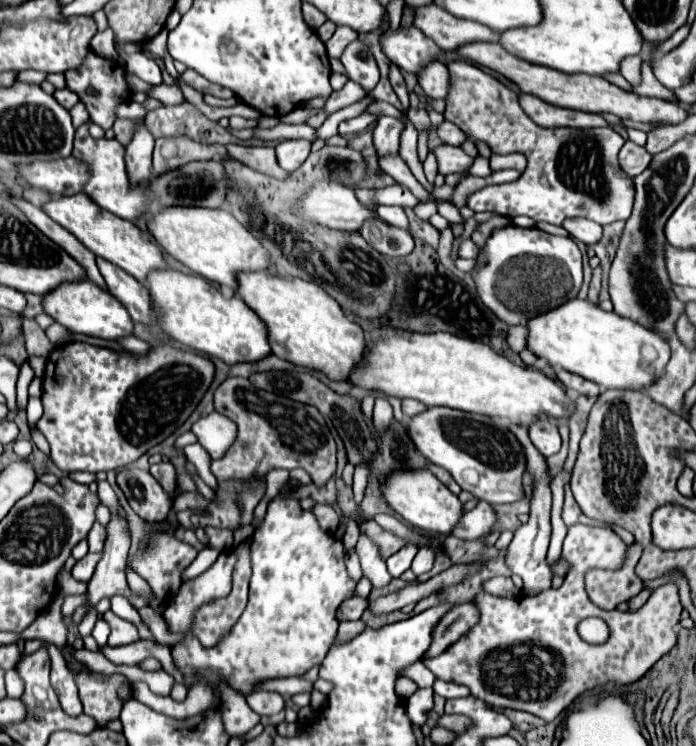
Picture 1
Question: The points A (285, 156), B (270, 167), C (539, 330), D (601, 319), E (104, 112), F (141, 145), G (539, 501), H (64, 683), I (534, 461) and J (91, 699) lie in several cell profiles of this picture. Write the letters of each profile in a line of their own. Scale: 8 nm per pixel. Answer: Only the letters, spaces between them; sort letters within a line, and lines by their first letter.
A
B
C D
E
F
G I
H
J

